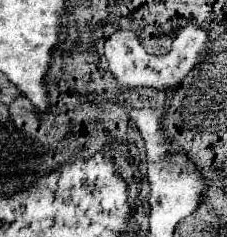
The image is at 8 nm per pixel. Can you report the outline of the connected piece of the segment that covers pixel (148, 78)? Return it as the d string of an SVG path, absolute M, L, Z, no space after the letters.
M190 23L178 31L170 53L156 57L144 51L134 31L116 31L106 39L104 55L110 63L110 71L124 87L156 87L162 91L174 91L182 83L182 79L190 73L190 69L198 63L198 57L204 53L206 43L208 43L208 31Z

